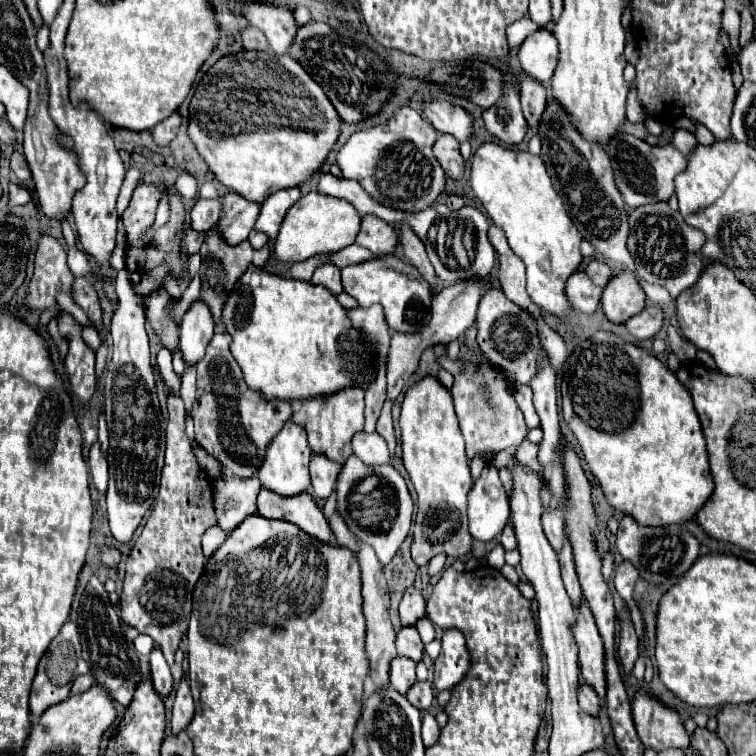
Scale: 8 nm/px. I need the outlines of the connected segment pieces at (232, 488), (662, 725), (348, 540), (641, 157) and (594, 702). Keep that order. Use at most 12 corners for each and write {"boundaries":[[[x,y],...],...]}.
{"boundaries":[[[257,477],[215,481],[219,527],[257,513]],[[637,693],[631,705],[645,747],[687,749],[679,715]],[[339,514],[328,522],[336,544],[357,555],[358,541]],[[619,133],[607,145],[629,207],[669,201],[687,157]],[[581,683],[577,689],[581,709],[595,717],[599,697],[591,685]]]}

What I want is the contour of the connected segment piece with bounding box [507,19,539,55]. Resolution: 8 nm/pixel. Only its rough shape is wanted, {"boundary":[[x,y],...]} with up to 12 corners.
{"boundary":[[519,19],[507,27],[511,53],[539,29],[531,19]]}

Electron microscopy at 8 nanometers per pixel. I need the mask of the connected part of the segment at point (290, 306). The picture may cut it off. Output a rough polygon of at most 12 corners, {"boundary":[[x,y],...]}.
{"boundary":[[249,267],[231,353],[265,399],[365,389],[375,365],[323,285]]}

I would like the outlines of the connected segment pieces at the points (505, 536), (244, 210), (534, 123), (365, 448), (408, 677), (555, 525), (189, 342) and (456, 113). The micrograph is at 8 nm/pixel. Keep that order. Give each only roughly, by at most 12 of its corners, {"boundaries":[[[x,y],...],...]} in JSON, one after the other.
{"boundaries":[[[507,523],[501,533],[501,545],[505,551],[517,549],[517,537]],[[229,191],[215,227],[239,245],[259,217],[259,205]],[[519,81],[523,115],[529,127],[539,127],[547,107],[543,83]],[[357,433],[353,453],[365,465],[391,461],[387,443],[377,433]],[[391,663],[391,687],[401,695],[415,683],[415,663]],[[563,511],[541,515],[541,525],[551,547],[559,553],[565,541]],[[199,297],[181,321],[181,353],[187,365],[203,357],[215,331]],[[431,101],[423,117],[465,143],[473,137],[467,111],[449,101]]]}

